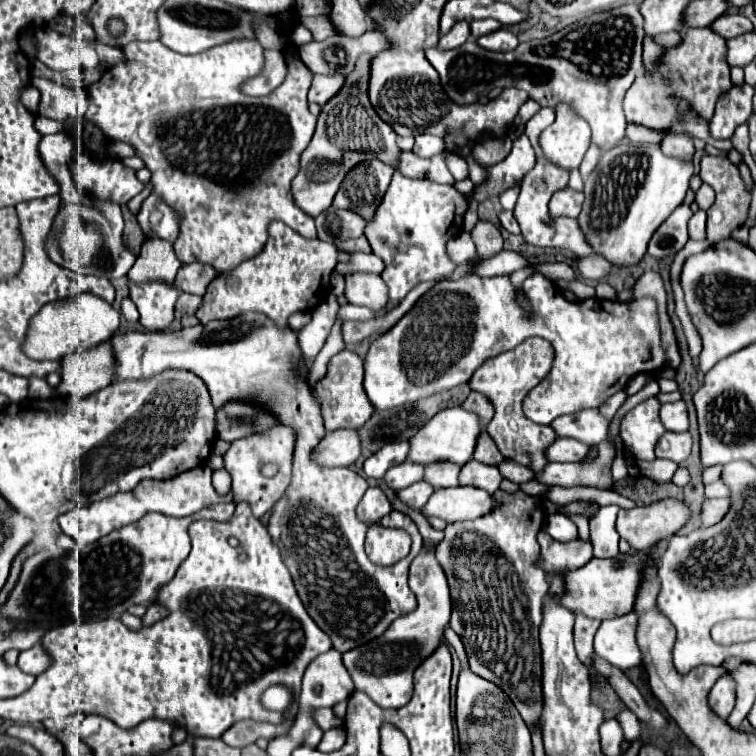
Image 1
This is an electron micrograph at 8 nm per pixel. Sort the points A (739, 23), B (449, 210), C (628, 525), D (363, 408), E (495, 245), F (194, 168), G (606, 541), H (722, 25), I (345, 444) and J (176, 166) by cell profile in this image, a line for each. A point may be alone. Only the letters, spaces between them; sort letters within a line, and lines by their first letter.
A H
B
C
D
E
F J
G
I

